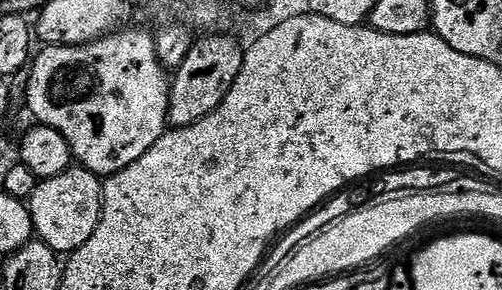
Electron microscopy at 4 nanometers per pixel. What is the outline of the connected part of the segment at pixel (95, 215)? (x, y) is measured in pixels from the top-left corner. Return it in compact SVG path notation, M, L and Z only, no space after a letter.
M81 165L71 166L70 170L60 173L60 177L41 180L28 200L35 236L47 243L55 253L69 253L80 249L80 245L84 245L84 241L88 241L88 237L96 233L96 225L102 220L102 184L103 180L99 176Z

